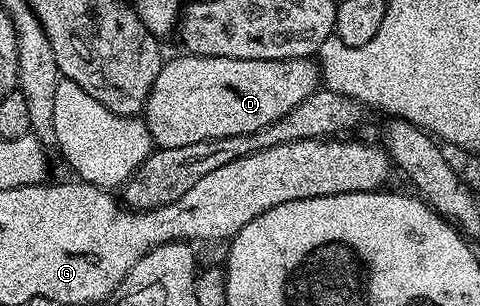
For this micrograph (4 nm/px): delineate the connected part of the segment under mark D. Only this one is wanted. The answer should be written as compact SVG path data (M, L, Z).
M179 53L176 59L168 58L153 81L153 89L147 98L145 122L151 142L156 148L177 149L177 145L197 145L197 141L209 141L234 135L252 135L275 123L285 113L297 109L305 97L320 86L321 70L314 58L306 59L238 59L237 57L205 57Z

